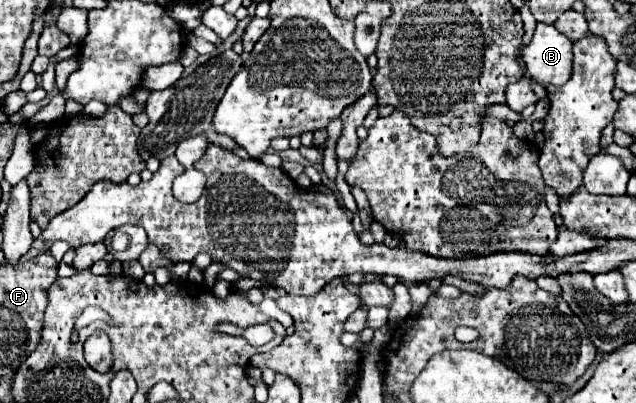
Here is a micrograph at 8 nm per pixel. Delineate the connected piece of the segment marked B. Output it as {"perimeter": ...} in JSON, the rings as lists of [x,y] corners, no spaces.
{"perimeter":[[[538,23],[532,41],[522,49],[530,77],[546,85],[564,85],[572,73],[572,41],[554,25]]]}

